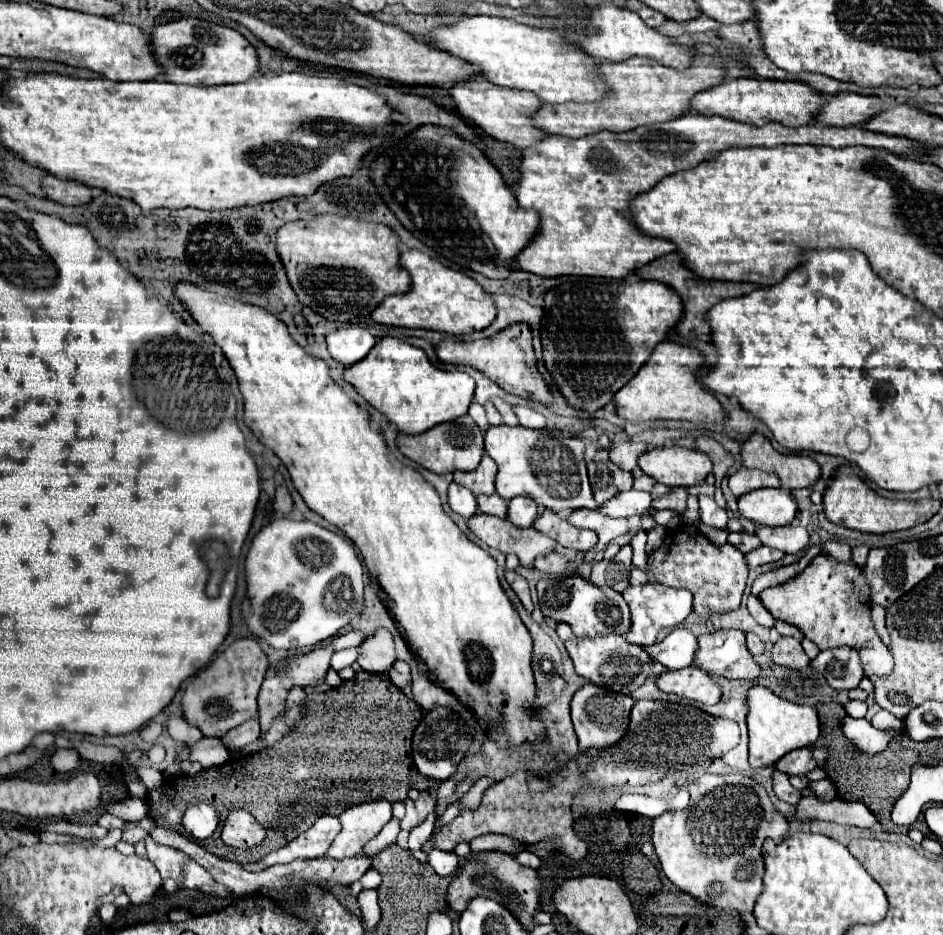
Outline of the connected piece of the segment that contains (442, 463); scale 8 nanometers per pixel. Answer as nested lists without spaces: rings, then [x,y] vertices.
[[[461,416],[453,422],[437,424],[431,430],[417,434],[417,436],[399,434],[397,436],[397,448],[401,450],[403,456],[407,456],[409,460],[417,462],[419,466],[423,466],[435,474],[447,474],[447,472],[455,472],[455,470],[469,472],[469,470],[475,470],[481,462],[483,432],[479,430],[479,426],[469,416]]]

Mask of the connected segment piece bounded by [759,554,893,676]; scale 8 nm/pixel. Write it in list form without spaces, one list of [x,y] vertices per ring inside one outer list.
[[[819,554],[801,574],[785,584],[763,590],[759,596],[763,606],[773,614],[775,620],[797,626],[807,640],[815,642],[819,650],[851,646],[859,650],[865,676],[887,676],[893,670],[893,658],[887,646],[879,640],[869,618],[869,586],[859,566],[835,562],[829,556]]]

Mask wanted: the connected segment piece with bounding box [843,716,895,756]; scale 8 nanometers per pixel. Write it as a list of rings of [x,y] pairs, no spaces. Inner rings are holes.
[[[847,716],[843,720],[843,732],[847,736],[847,740],[863,754],[877,754],[883,752],[891,740],[895,740],[891,734],[877,730],[869,720],[855,720],[851,716]]]

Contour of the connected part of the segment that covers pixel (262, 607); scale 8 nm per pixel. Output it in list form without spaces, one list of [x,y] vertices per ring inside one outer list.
[[[279,518],[279,520],[273,520],[269,522],[251,542],[251,548],[249,548],[249,554],[245,558],[245,572],[247,572],[247,596],[249,596],[249,604],[243,604],[243,616],[245,616],[245,622],[247,626],[251,628],[251,634],[253,636],[259,636],[263,638],[265,642],[269,642],[273,648],[277,650],[291,650],[291,648],[305,648],[305,646],[319,646],[323,640],[335,636],[341,628],[349,626],[349,624],[355,624],[355,620],[359,618],[361,610],[363,610],[363,604],[365,604],[365,598],[363,598],[363,568],[361,568],[361,562],[353,550],[353,546],[343,540],[339,534],[331,532],[331,530],[325,530],[323,526],[319,524],[313,524],[309,520],[291,520],[291,518]]]

